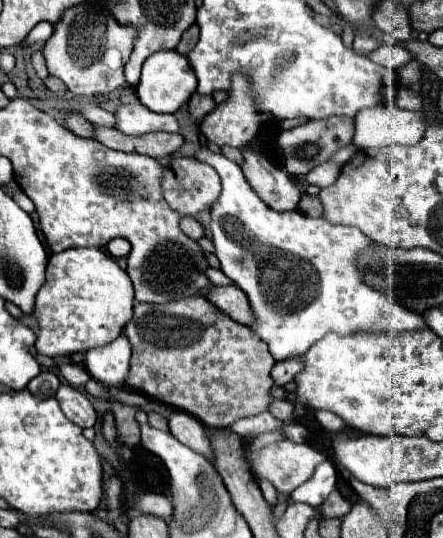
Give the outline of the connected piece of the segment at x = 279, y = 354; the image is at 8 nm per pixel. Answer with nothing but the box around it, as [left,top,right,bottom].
[194,147,426,361]

